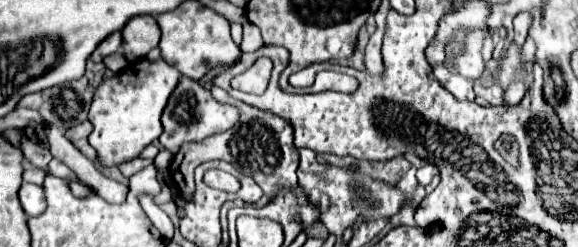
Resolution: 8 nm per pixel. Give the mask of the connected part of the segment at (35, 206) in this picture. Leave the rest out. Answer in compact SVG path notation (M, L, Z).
M24 182L18 190L18 196L20 196L20 204L28 216L36 216L36 214L42 214L46 210L46 198L44 198L42 186Z

